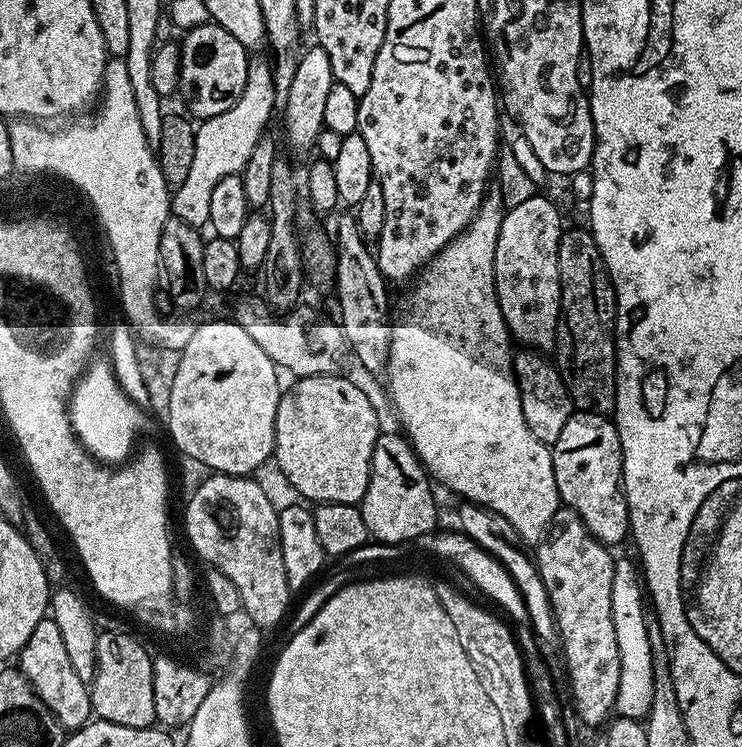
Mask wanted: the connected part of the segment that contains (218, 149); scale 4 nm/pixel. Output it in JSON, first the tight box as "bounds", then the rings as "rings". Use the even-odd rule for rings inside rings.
{"bounds":[170,63,278,228],"rings":[[[249,63],[242,98],[238,98],[238,102],[234,102],[230,110],[212,116],[209,120],[201,120],[197,125],[194,159],[189,177],[180,188],[173,191],[170,198],[170,212],[175,219],[199,228],[208,224],[210,197],[215,186],[222,178],[243,173],[251,151],[257,146],[258,138],[265,135],[267,128],[264,127],[272,116],[272,107],[275,104],[277,107],[278,97],[274,90],[271,67],[267,63]]]}

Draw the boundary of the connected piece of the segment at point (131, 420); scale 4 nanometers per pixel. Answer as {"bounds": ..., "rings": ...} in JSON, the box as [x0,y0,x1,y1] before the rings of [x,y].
{"bounds":[69,359,144,466],"rings":[[[93,359],[76,384],[69,400],[69,416],[80,443],[101,463],[118,466],[125,463],[137,447],[136,436],[144,426],[144,412],[123,391],[111,361],[100,359]]]}

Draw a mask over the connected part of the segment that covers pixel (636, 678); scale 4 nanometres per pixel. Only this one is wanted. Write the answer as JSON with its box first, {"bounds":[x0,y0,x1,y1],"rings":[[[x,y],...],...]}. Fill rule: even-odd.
{"bounds":[610,559,654,718],"rings":[[[617,559],[614,583],[610,585],[610,614],[614,618],[614,635],[618,638],[618,658],[622,666],[615,711],[621,716],[644,718],[652,710],[654,662],[646,630],[646,588],[642,583],[641,569],[633,561],[632,564],[628,560]]]}

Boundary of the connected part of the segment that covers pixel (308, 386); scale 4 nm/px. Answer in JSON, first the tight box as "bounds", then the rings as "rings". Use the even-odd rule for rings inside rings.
{"bounds":[274,375,382,505],"rings":[[[342,375],[301,376],[278,402],[274,461],[298,496],[316,504],[359,505],[366,494],[376,439],[382,435],[371,398]]]}

